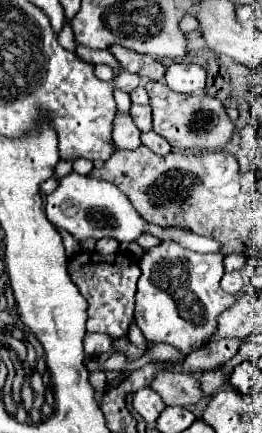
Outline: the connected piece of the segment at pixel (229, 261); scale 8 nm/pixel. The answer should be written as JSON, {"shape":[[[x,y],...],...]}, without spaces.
{"shape":[[[231,254],[224,258],[225,272],[240,270],[246,263],[246,257],[241,254]]]}

